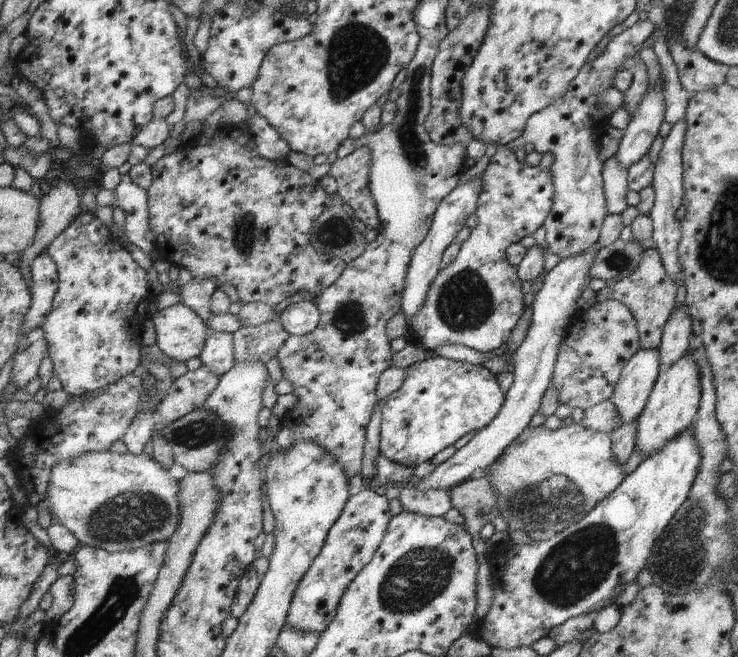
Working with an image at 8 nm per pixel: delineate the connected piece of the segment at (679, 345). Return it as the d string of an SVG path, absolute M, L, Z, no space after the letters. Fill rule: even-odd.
M683 304L673 309L663 325L659 346L660 374L676 363L688 351L689 337L692 333L691 321L686 306Z

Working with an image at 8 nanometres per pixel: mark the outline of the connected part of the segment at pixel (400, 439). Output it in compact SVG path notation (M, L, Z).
M439 356L415 363L407 372L408 377L400 389L391 394L383 405L379 454L386 456L389 461L404 464L411 469L423 462L432 462L442 450L453 446L463 436L483 431L497 418L507 400L507 392L503 392L497 382L498 374L483 365L455 362Z

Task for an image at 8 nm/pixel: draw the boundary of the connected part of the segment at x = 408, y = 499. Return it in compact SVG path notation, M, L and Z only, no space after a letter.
M401 485L399 495L403 510L428 517L444 517L454 506L445 489L429 489L422 491L413 486Z

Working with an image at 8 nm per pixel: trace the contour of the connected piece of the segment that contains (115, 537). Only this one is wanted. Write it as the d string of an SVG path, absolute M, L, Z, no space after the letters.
M93 451L56 464L49 483L49 506L54 521L64 524L80 540L81 546L102 548L110 553L137 550L167 541L180 526L180 482L153 458Z

